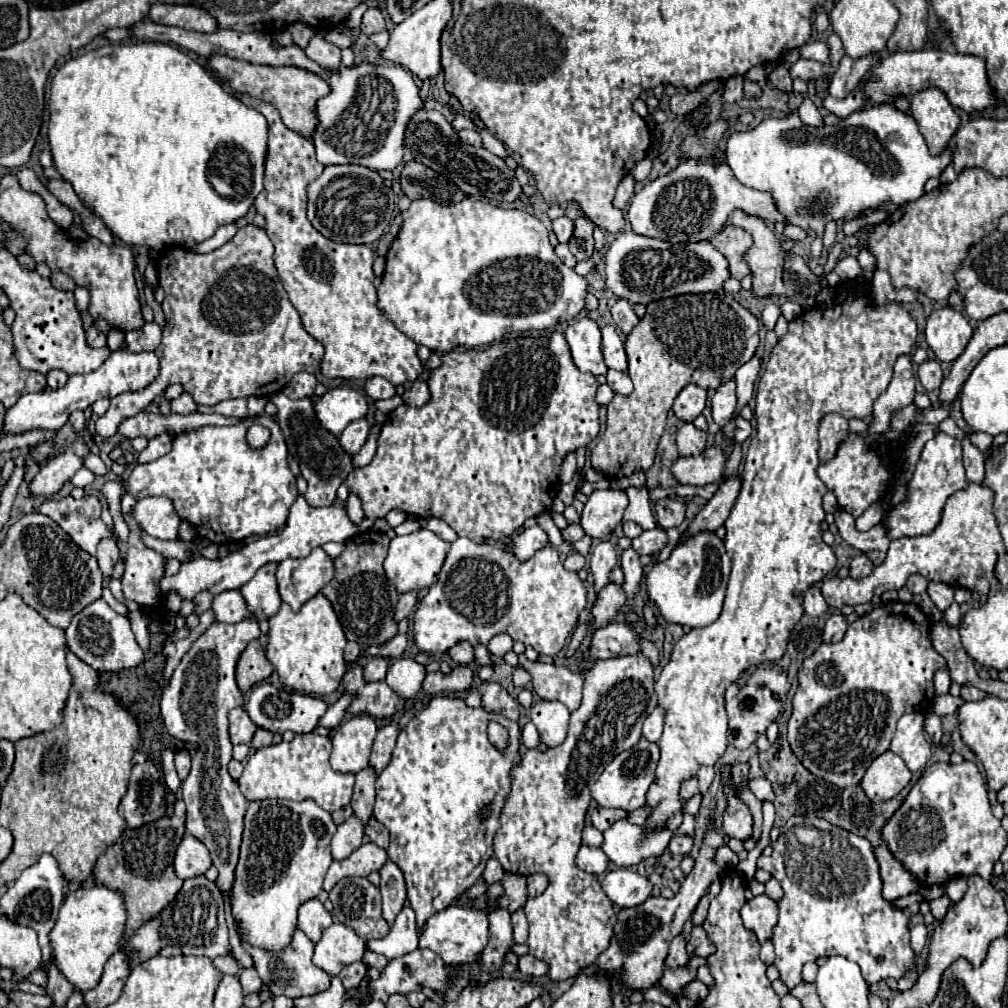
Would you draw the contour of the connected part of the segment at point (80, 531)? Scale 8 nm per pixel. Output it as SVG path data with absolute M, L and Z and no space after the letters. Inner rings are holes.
M71 496L61 500L47 500L39 508L41 514L53 518L85 552L95 556L101 538L111 536L111 530L101 520L101 504L95 496L75 500Z

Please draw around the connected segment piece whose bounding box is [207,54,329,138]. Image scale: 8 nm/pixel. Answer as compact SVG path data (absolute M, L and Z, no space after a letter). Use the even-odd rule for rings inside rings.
M211 54L207 58L207 66L211 74L215 74L227 88L231 88L237 94L251 94L253 98L265 100L273 104L279 114L283 124L303 136L311 136L311 130L315 130L315 102L323 98L329 92L329 86L323 78L319 78L313 72L295 68L295 66L255 66L243 60L229 58L225 54Z

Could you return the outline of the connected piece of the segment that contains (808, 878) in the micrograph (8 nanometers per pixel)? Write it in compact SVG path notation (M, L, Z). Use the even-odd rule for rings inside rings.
M791 816L785 822L779 840L773 844L773 854L769 858L759 856L757 868L767 870L773 878L777 878L785 892L783 900L779 900L779 922L773 930L771 942L777 954L775 966L789 990L801 982L801 968L807 962L829 956L845 956L847 960L859 964L869 986L887 978L899 980L913 968L915 952L909 944L909 912L893 906L891 900L881 896L883 880L873 846L867 838L833 826L823 818ZM799 838L807 838L809 844L799 842Z

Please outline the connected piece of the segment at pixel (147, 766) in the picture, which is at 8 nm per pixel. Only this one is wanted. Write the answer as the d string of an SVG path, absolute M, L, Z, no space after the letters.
M149 760L135 764L127 794L119 804L119 814L127 820L127 826L139 828L165 816L165 806L165 788L161 786L159 770Z

